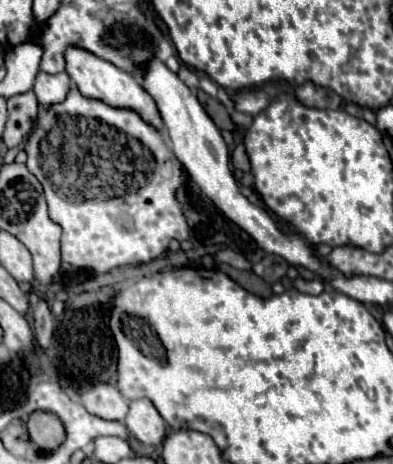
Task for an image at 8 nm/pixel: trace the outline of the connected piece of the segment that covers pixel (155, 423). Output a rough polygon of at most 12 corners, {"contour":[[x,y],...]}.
{"contour":[[147,399],[129,403],[125,425],[145,445],[159,445],[167,423]]}

